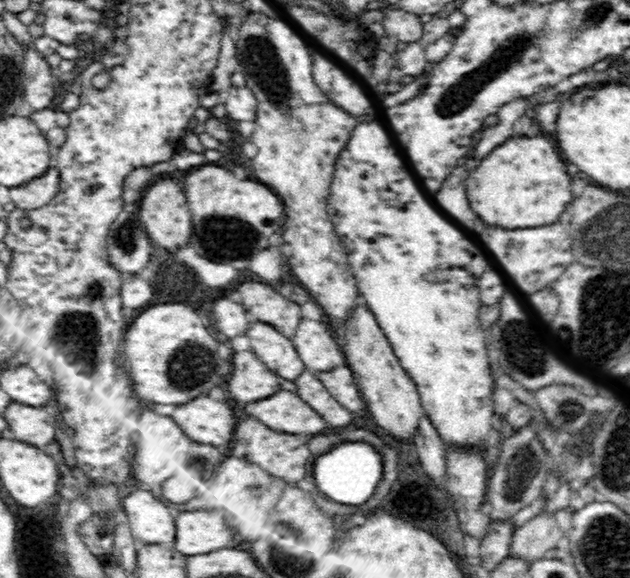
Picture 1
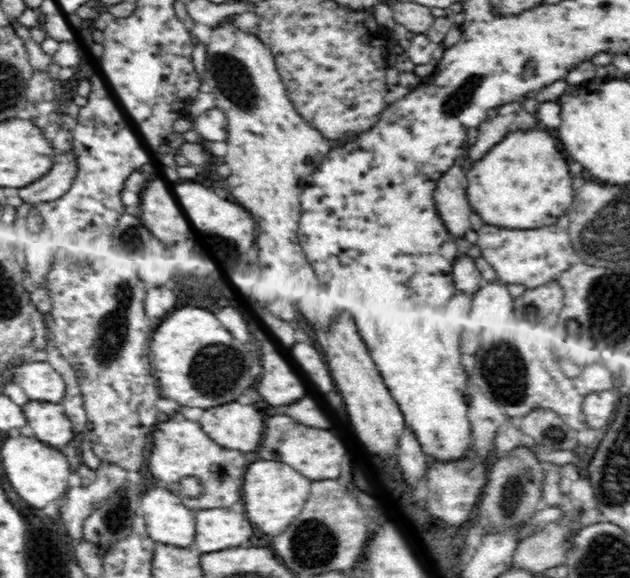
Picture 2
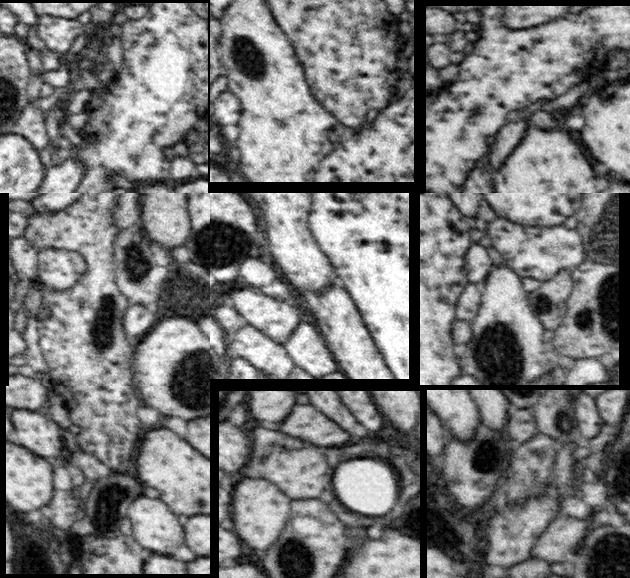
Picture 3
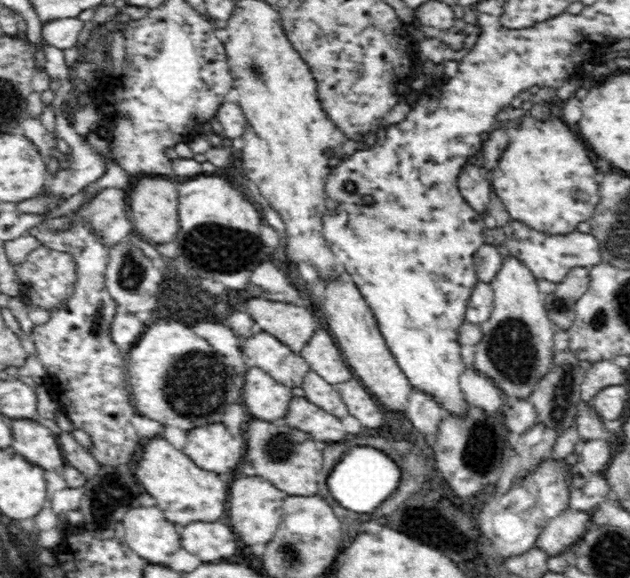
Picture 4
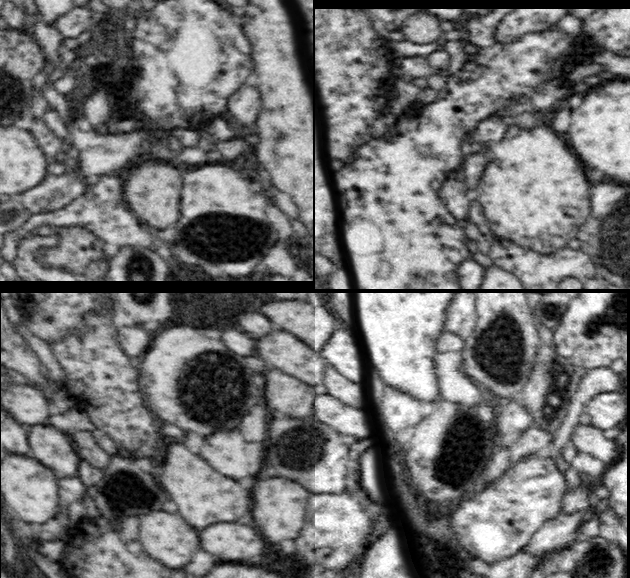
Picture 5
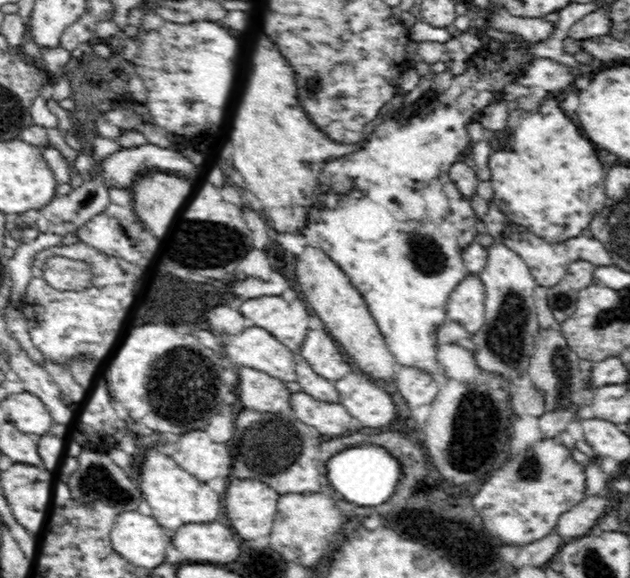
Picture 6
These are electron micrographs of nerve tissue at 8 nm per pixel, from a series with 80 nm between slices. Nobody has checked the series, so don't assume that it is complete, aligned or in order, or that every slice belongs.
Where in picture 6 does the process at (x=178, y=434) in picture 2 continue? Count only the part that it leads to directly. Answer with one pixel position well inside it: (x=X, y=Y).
(x=176, y=497)

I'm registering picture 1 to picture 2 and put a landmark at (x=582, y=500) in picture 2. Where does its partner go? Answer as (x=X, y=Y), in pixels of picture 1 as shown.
(x=588, y=479)

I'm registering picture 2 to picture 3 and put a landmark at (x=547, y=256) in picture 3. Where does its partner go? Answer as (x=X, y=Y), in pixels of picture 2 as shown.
(x=540, y=262)

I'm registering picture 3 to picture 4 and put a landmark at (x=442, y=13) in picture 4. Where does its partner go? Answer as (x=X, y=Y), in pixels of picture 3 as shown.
(x=447, y=18)

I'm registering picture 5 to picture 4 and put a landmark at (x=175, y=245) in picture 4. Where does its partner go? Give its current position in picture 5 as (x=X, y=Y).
(x=179, y=235)

